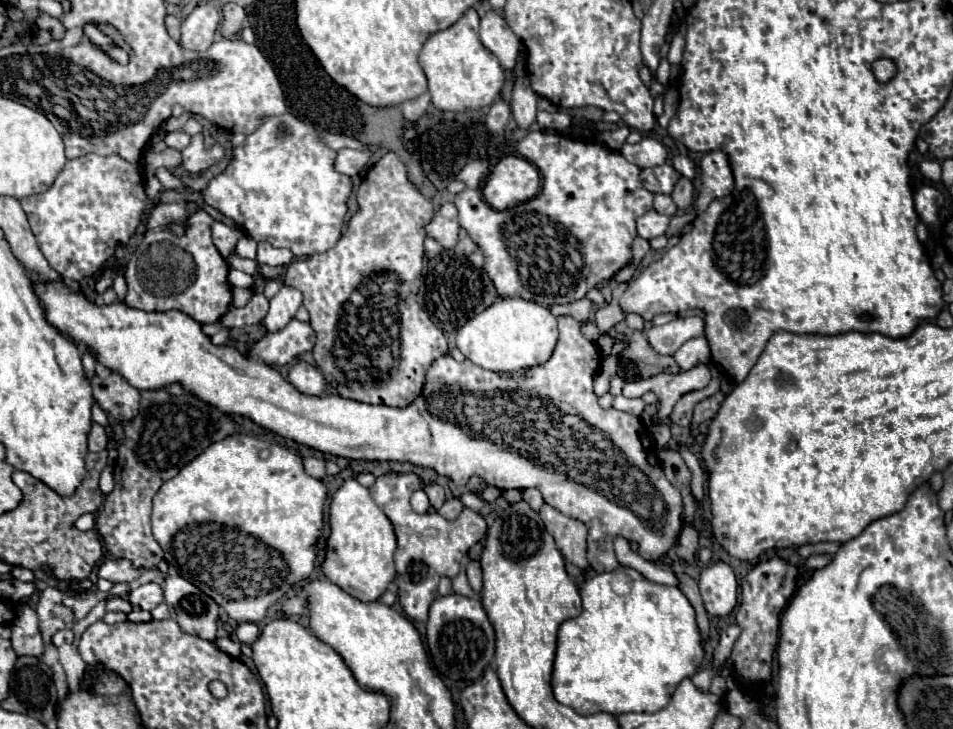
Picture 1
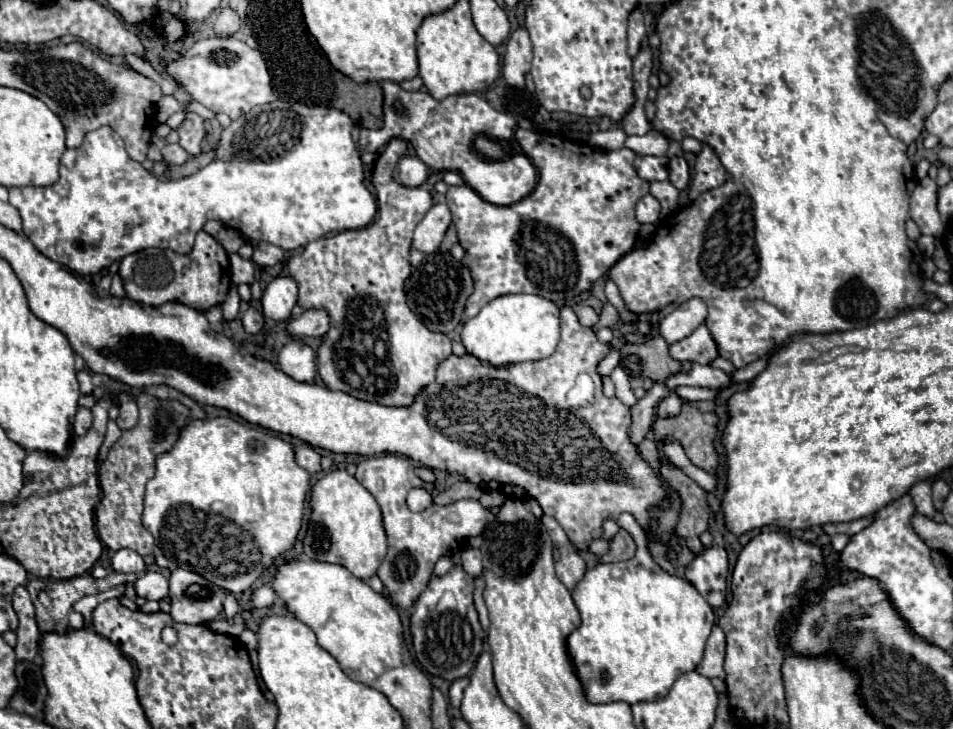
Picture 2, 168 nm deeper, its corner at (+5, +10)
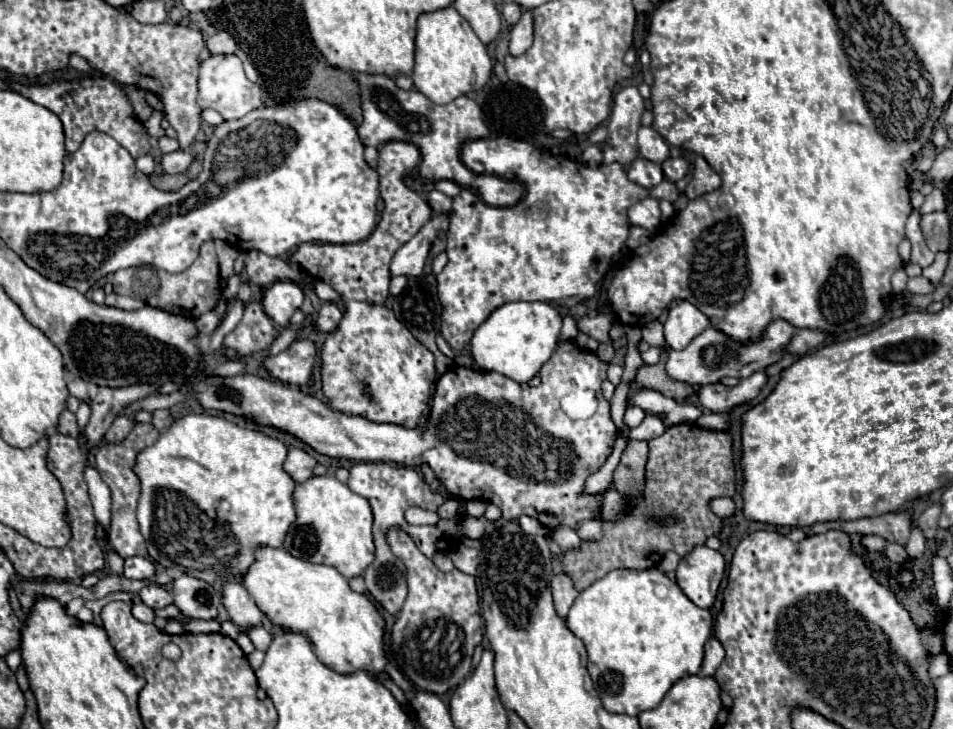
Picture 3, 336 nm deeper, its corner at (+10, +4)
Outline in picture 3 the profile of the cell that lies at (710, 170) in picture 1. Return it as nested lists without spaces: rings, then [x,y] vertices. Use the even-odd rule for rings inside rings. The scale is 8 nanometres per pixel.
[[[702,156],[694,158],[694,172],[692,172],[692,180],[686,186],[686,196],[698,198],[702,194],[714,192],[720,188],[720,176],[708,166],[708,162]]]

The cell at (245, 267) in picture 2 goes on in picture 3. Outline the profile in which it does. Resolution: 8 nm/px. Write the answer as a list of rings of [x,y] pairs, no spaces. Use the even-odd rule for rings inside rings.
[[[216,240],[216,256],[218,256],[218,262],[220,262],[220,274],[224,280],[232,278],[236,272],[234,272],[234,260],[238,256],[238,250],[232,248],[228,242],[224,240]]]

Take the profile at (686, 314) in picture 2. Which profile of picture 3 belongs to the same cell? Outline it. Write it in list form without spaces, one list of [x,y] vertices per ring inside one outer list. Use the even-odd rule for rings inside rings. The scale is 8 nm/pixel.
[[[678,302],[674,308],[670,308],[664,324],[666,346],[672,350],[682,350],[708,326],[710,320],[694,304]]]

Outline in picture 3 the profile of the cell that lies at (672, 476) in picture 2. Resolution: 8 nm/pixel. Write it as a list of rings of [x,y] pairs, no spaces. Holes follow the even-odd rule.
[[[676,424],[666,428],[658,438],[648,440],[648,462],[646,462],[646,494],[622,520],[604,522],[604,538],[600,542],[584,542],[582,548],[566,552],[562,558],[564,572],[574,580],[578,590],[588,588],[594,580],[602,578],[616,568],[654,568],[668,550],[674,550],[678,556],[690,554],[696,546],[704,544],[708,536],[720,532],[722,520],[712,514],[708,500],[716,496],[734,496],[734,458],[732,458],[732,436],[730,432],[716,432],[700,428],[698,424]]]

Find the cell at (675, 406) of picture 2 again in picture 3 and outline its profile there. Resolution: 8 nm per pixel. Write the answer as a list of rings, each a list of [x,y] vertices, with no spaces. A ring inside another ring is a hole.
[[[646,414],[644,422],[630,430],[630,440],[650,440],[650,438],[660,436],[664,430],[666,430],[666,424],[660,416]]]

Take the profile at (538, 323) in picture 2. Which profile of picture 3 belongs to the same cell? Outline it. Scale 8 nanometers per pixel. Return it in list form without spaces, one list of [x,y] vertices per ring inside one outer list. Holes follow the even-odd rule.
[[[508,302],[496,308],[474,332],[470,354],[484,370],[500,372],[520,384],[532,380],[550,358],[562,328],[562,316],[546,302]]]

